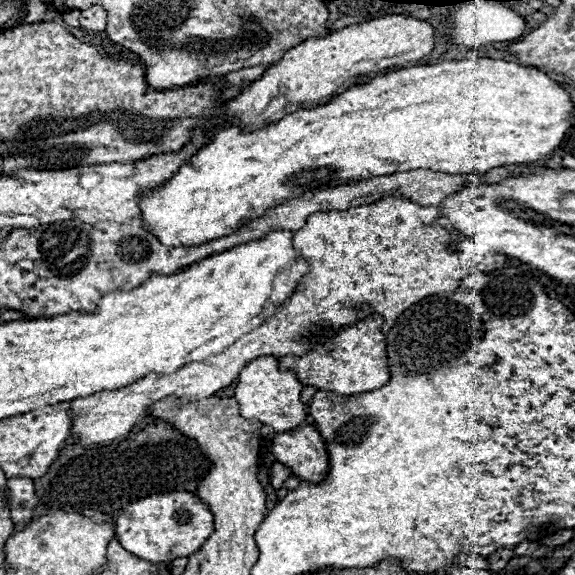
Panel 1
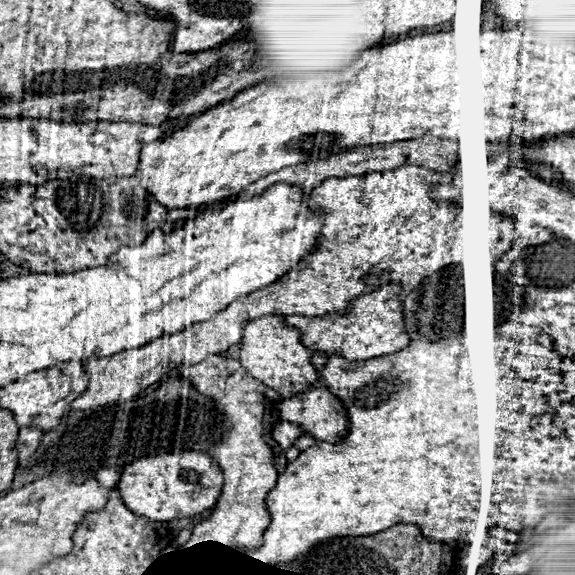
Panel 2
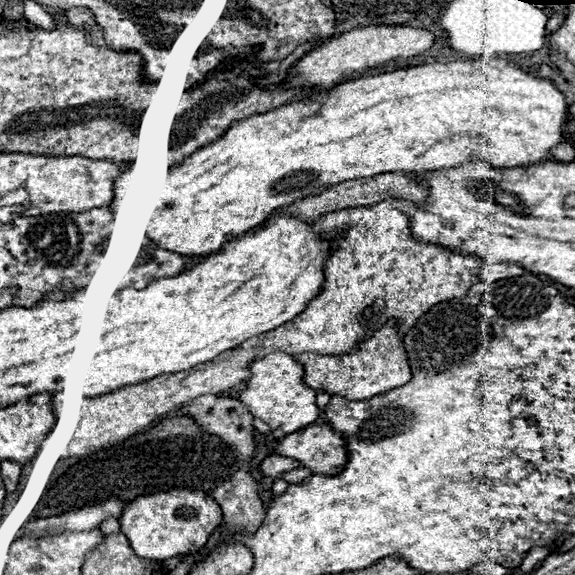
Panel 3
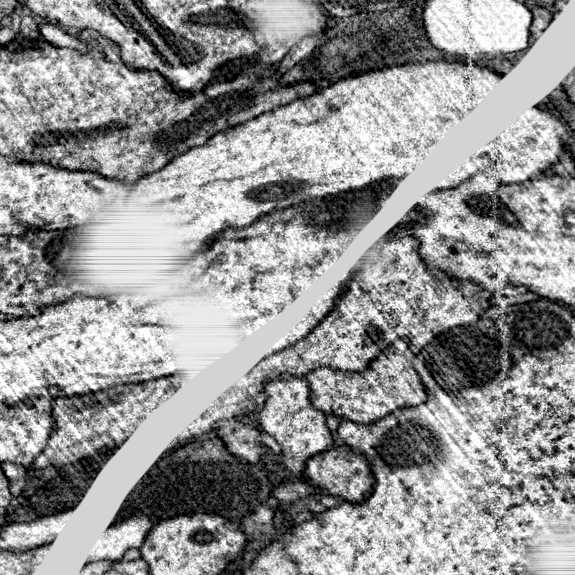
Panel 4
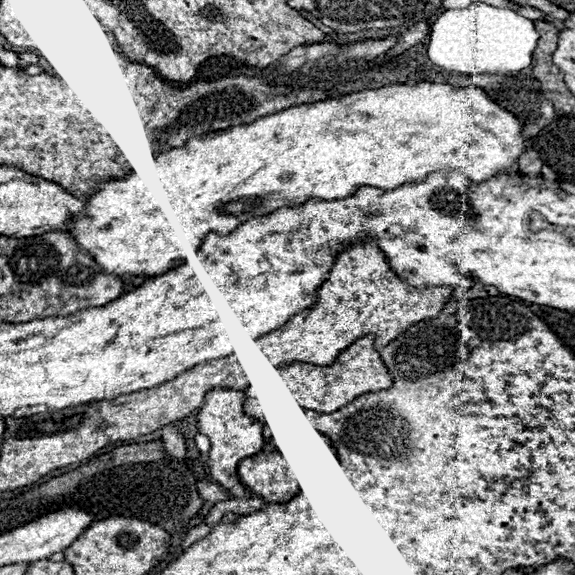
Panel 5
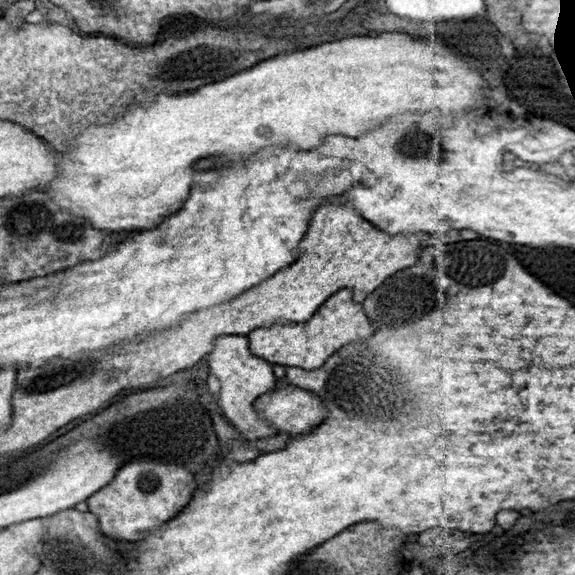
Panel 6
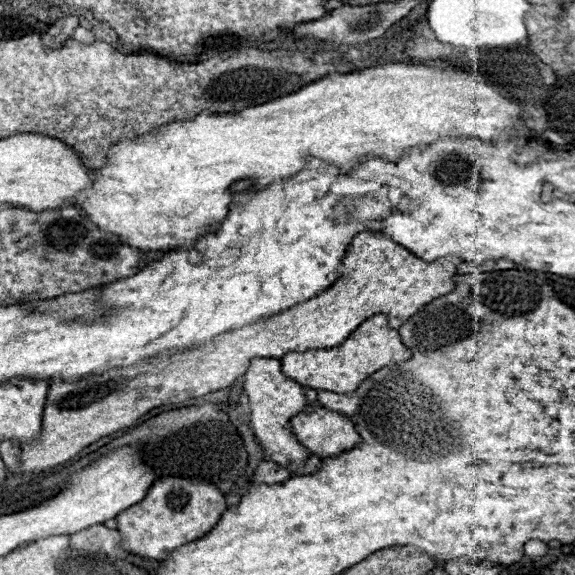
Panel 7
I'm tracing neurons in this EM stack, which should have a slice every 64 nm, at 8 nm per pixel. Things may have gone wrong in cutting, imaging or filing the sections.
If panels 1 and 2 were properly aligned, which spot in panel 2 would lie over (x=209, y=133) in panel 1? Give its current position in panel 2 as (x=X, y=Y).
(x=232, y=95)

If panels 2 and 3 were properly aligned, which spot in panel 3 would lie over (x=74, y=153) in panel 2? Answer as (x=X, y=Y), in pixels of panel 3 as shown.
(x=50, y=191)

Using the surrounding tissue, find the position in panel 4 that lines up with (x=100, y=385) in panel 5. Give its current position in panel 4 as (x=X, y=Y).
(x=142, y=362)

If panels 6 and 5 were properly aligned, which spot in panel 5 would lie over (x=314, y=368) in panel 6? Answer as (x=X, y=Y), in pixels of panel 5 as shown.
(x=333, y=411)

